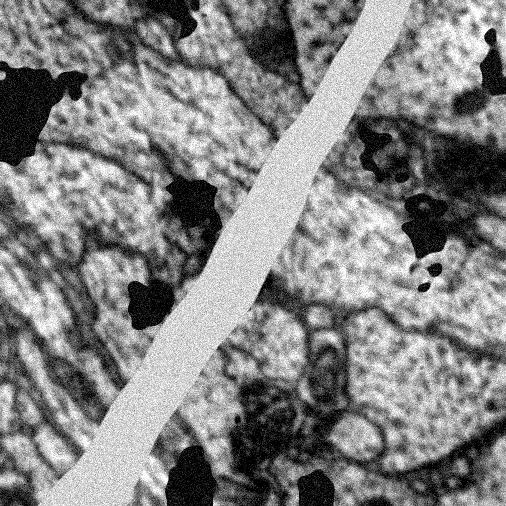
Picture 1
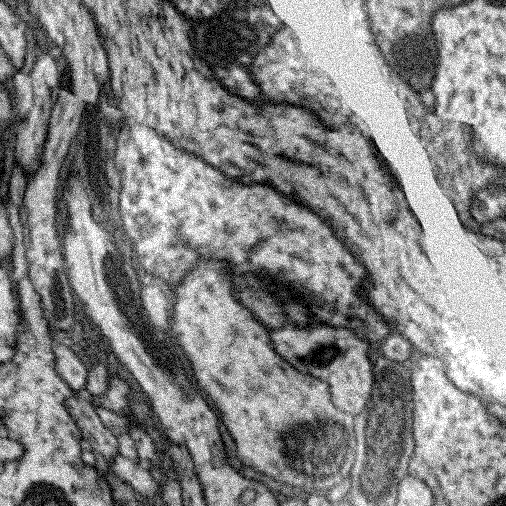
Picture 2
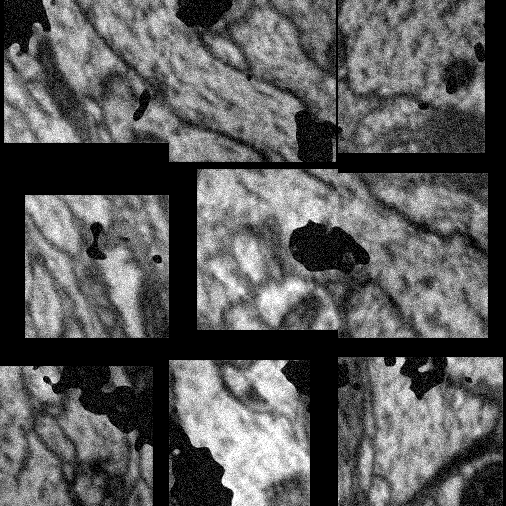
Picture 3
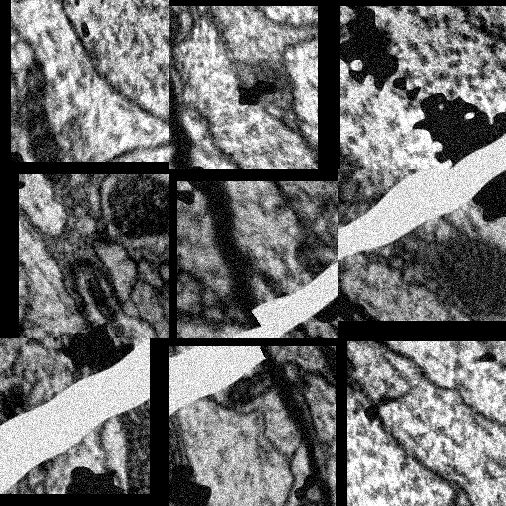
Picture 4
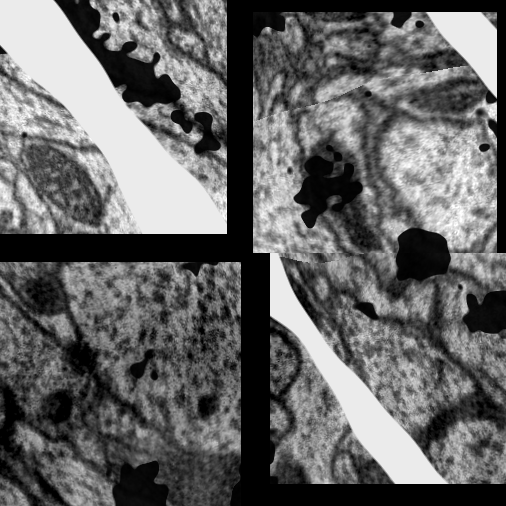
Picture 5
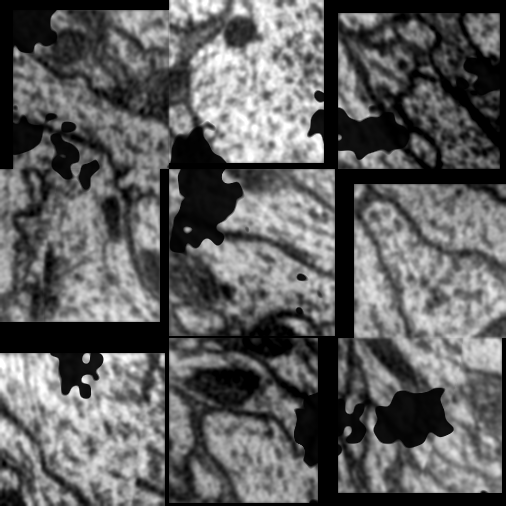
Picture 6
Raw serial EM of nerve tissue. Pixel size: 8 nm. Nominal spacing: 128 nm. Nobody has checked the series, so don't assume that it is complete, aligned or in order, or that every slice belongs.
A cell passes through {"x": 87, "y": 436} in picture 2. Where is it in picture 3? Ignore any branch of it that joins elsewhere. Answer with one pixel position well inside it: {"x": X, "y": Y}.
{"x": 50, "y": 432}

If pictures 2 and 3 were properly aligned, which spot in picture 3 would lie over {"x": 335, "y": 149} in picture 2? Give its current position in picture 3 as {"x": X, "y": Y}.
{"x": 270, "y": 109}

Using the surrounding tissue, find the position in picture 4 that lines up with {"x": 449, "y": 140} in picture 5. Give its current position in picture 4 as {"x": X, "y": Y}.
{"x": 233, "y": 438}

